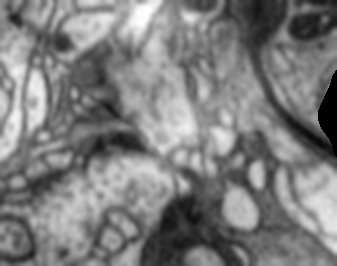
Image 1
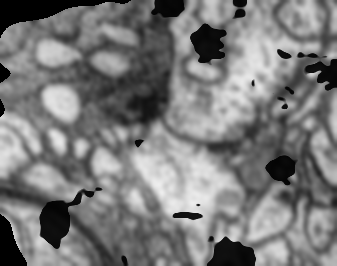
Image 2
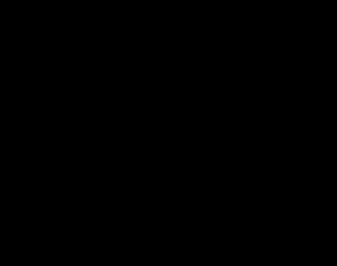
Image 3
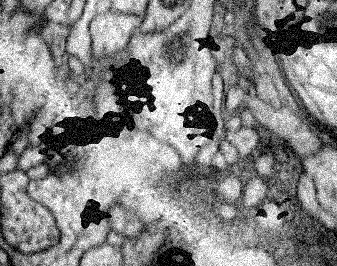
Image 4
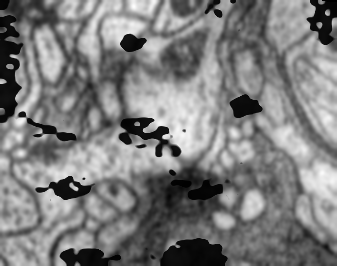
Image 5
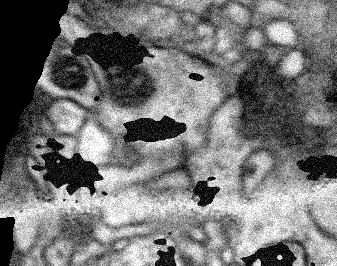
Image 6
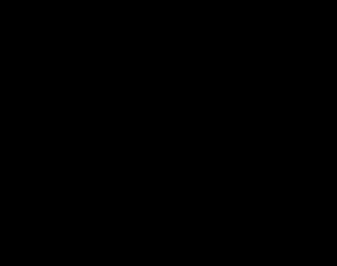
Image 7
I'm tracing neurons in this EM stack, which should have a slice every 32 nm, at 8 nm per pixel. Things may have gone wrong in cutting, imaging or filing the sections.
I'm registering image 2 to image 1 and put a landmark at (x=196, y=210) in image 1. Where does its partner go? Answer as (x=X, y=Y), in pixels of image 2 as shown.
(x=137, y=107)

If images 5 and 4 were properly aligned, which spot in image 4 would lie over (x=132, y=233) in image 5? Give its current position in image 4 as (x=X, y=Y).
(x=155, y=242)

